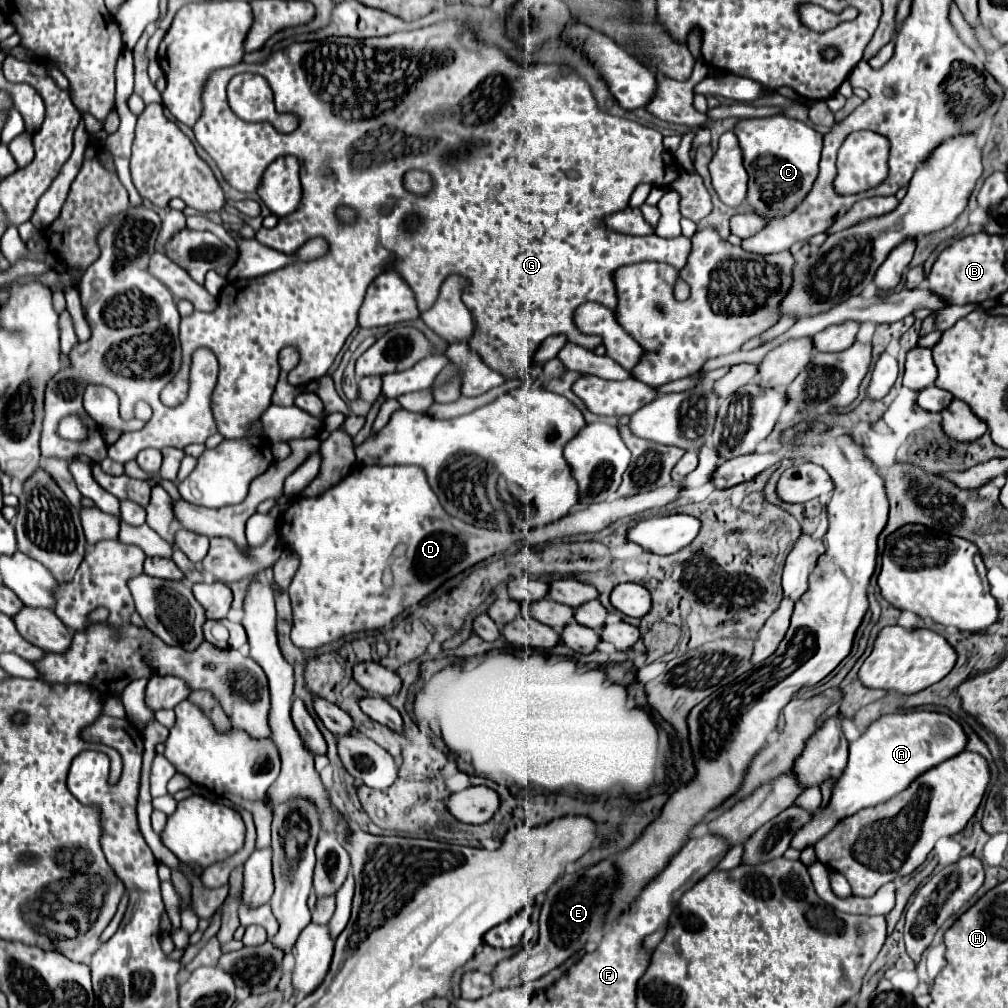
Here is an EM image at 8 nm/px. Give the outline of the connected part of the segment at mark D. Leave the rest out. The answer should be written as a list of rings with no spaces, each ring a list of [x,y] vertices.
[[[359,466],[355,468],[347,478],[343,478],[337,486],[331,490],[323,492],[319,498],[297,498],[285,514],[279,518],[279,534],[281,540],[287,548],[299,554],[301,566],[289,586],[289,598],[291,598],[291,608],[293,608],[293,624],[291,624],[291,640],[299,648],[311,648],[317,650],[319,646],[325,646],[345,634],[361,632],[361,630],[379,630],[385,628],[397,614],[401,614],[405,608],[421,602],[425,596],[429,596],[435,588],[439,588],[445,580],[457,576],[465,568],[493,556],[495,552],[501,552],[509,546],[513,546],[521,536],[517,534],[507,534],[507,532],[493,532],[493,530],[483,530],[475,526],[467,526],[465,522],[459,522],[457,518],[451,518],[439,504],[435,492],[431,490],[423,470],[419,466]]]

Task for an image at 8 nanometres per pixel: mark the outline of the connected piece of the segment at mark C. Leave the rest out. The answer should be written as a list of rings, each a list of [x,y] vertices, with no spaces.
[[[785,116],[743,118],[735,124],[733,134],[743,152],[743,166],[749,174],[749,192],[745,204],[761,214],[767,222],[795,210],[809,194],[817,174],[823,150],[823,134],[801,120]]]

